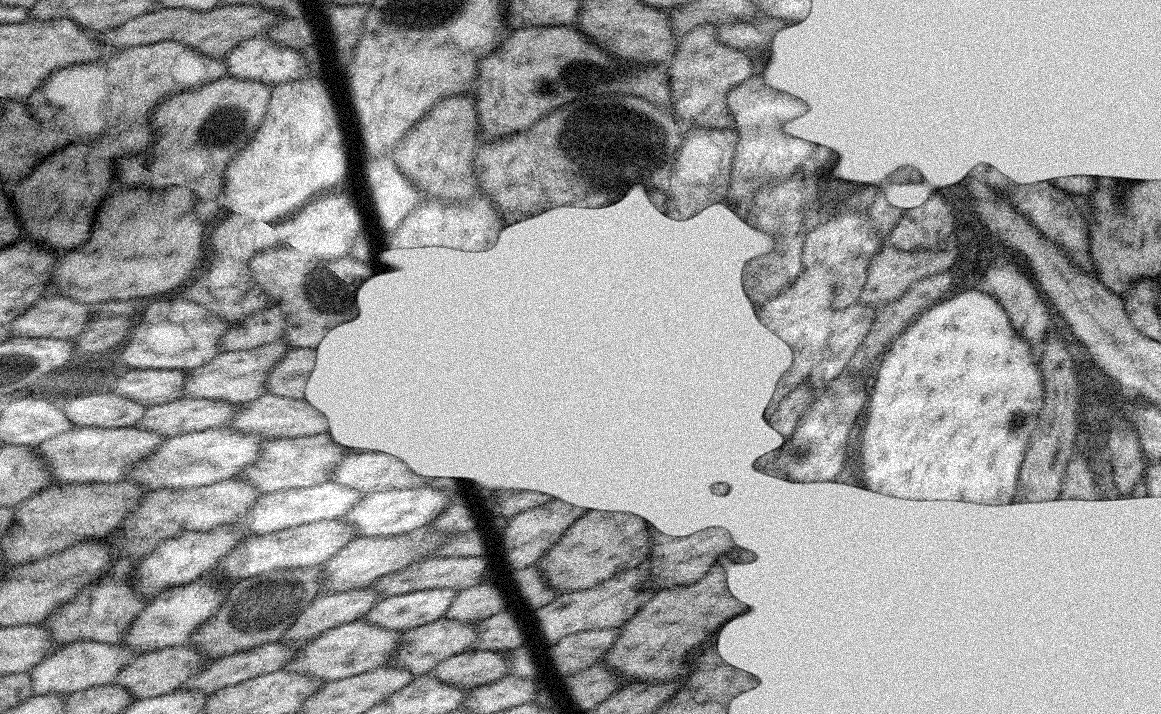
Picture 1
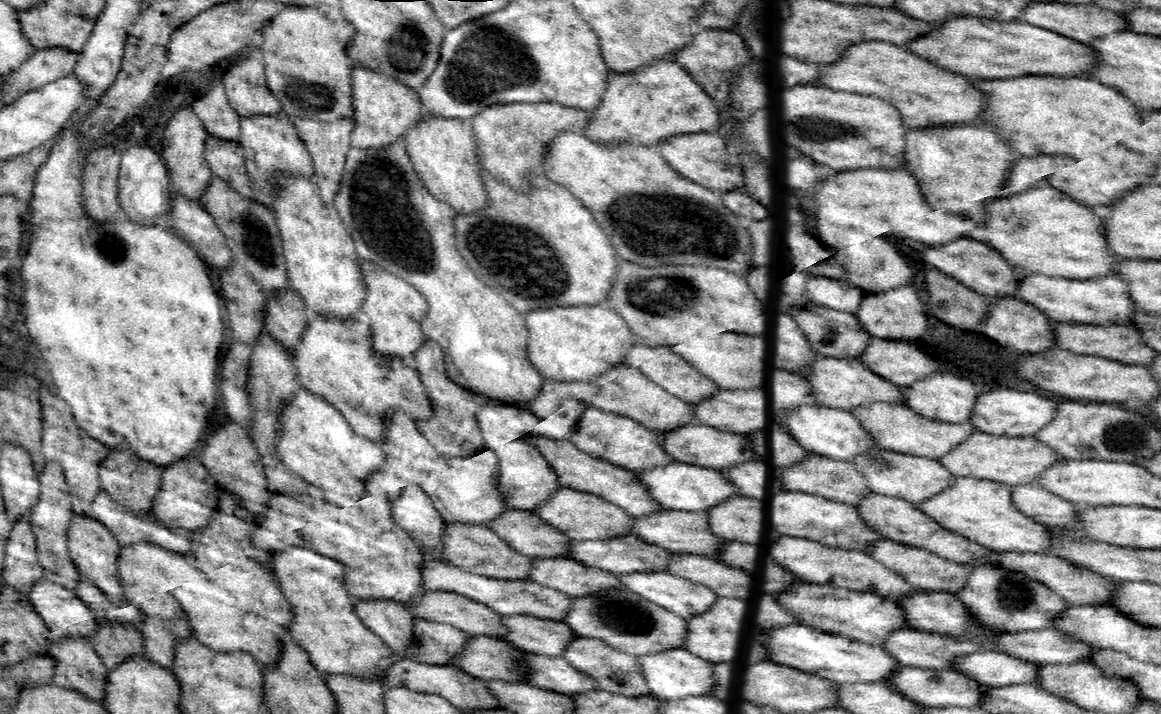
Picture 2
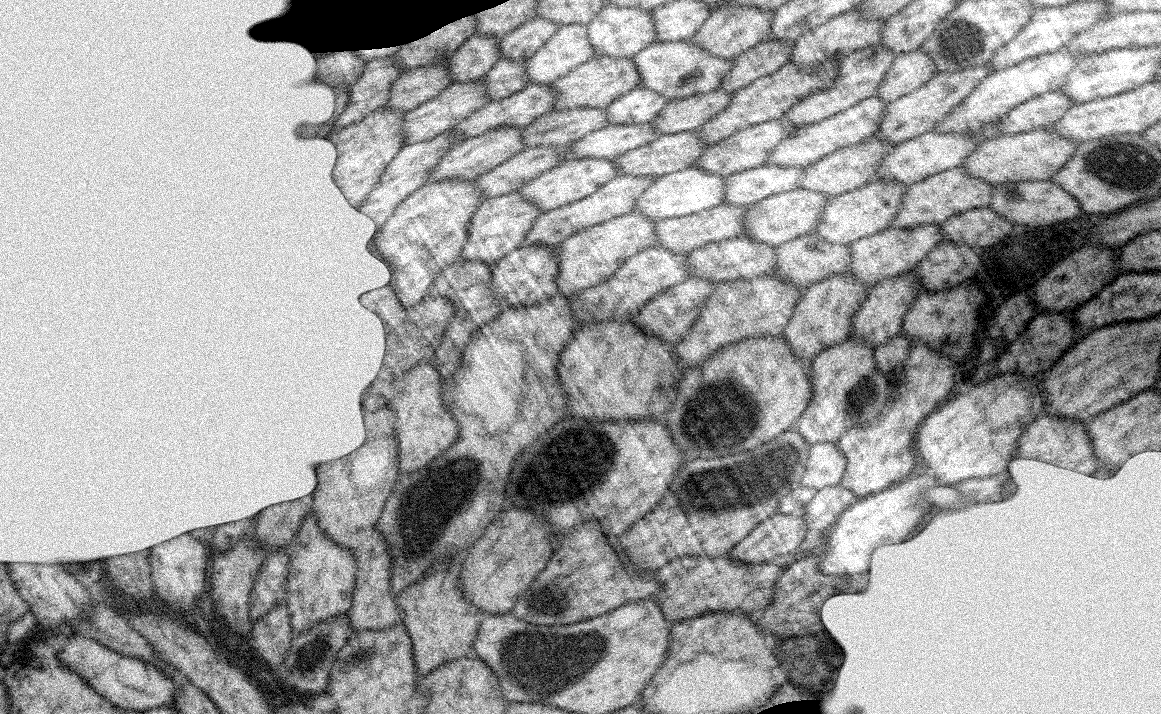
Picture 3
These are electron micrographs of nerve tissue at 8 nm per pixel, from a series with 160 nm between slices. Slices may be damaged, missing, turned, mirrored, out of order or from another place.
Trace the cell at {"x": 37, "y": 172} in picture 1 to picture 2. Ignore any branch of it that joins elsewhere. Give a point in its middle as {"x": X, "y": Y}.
{"x": 963, "y": 167}

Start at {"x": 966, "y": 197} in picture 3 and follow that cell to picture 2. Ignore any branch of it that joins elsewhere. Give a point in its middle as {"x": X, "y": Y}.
{"x": 896, "y": 428}

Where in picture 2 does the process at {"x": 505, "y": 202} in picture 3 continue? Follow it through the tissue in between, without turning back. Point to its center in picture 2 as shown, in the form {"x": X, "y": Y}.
{"x": 528, "y": 482}

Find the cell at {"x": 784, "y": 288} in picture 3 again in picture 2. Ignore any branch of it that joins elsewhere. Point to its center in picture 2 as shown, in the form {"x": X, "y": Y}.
{"x": 739, "y": 362}

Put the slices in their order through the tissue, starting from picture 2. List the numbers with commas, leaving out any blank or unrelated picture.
2, 3, 1

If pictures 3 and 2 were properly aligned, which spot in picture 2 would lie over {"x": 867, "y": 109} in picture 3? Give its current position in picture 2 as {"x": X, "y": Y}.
{"x": 910, "y": 551}

